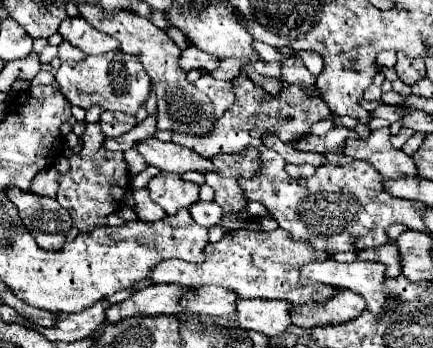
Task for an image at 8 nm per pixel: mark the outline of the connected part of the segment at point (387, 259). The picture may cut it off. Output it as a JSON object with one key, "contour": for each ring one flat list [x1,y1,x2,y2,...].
{"contour":[[394,243,382,245,382,247,374,247,374,249,364,249,358,253,358,259,362,261,378,261,382,265,386,265,388,269,388,277,398,277,400,275,400,255]]}

